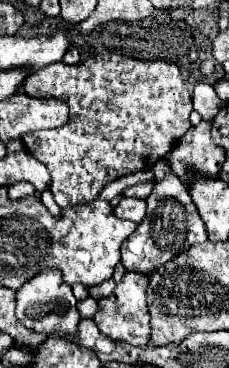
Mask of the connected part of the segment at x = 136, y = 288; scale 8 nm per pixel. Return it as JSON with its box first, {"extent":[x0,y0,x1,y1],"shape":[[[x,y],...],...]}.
{"extent":[93,273,149,345],"shape":[[[125,273],[123,279],[115,285],[113,293],[105,299],[99,299],[99,311],[93,321],[109,339],[125,341],[131,345],[147,345],[149,343],[149,311],[147,311],[147,275],[145,273]]]}

